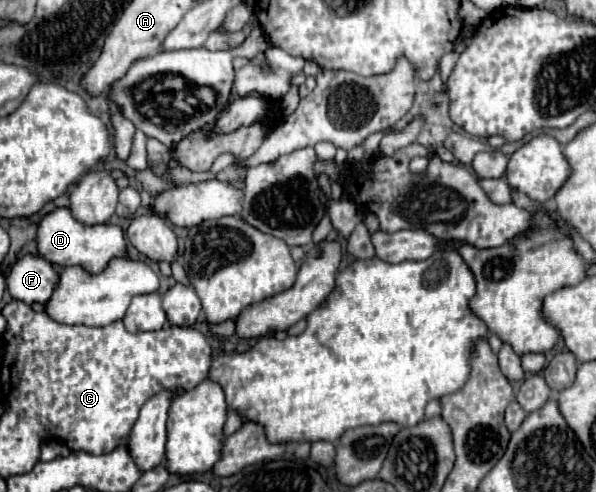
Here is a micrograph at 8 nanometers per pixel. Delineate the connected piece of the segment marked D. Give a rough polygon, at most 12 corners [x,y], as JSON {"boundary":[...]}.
{"boundary":[[68,207],[40,219],[38,253],[90,275],[128,257],[120,225],[82,225]]}

